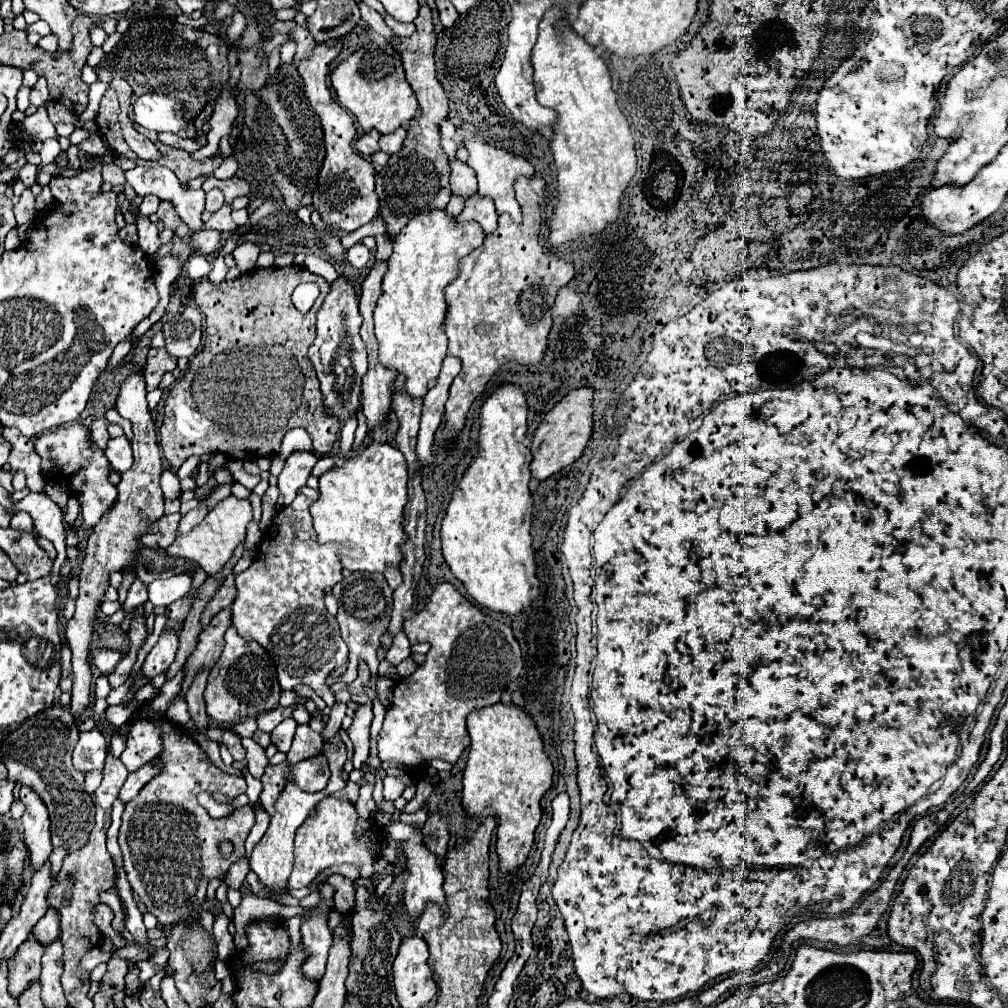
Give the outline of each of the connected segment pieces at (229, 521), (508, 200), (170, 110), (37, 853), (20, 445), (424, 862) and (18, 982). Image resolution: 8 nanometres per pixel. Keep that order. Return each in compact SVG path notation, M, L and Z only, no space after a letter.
M228 496L228 498L220 500L192 532L180 534L176 538L176 542L168 548L168 554L180 556L180 558L190 558L190 560L198 562L206 574L216 574L228 562L234 548L244 540L246 524L250 520L252 520L250 502L236 498L236 496Z
M466 138L462 142L462 146L468 150L470 158L468 158L468 164L476 170L476 178L478 178L478 192L484 194L484 196L490 196L496 204L496 212L498 214L510 214L516 222L520 222L520 206L516 202L516 194L514 194L514 180L516 176L524 174L524 176L532 176L534 174L534 166L524 158L524 156L518 156L518 154L512 154L512 152L506 152L504 148L496 148L496 146L490 146L488 142L480 140L480 138Z
M142 94L134 102L134 120L146 130L172 132L190 140L198 136L194 120L184 118L184 106L164 94Z
M28 786L20 788L20 800L26 806L26 810L22 814L24 840L28 844L32 868L38 870L44 864L44 860L48 860L48 856L52 852L48 808L44 806L42 798Z
M2 426L2 436L14 446L12 454L8 458L8 466L12 470L24 470L28 478L28 490L30 492L42 492L46 488L46 480L40 474L40 456L34 450L34 442L16 428L4 428Z
M390 822L388 826L384 826L384 832L388 838L396 840L400 844L400 850L404 854L404 866L408 870L408 882L406 882L406 888L404 888L404 902L406 902L406 908L408 908L408 914L410 918L418 918L426 904L428 902L436 902L440 906L444 906L446 898L444 898L444 890L442 890L442 884L444 884L444 874L442 874L442 868L438 864L438 858L424 846L424 834L422 834L422 828L416 826L416 824L402 824L402 822Z
M30 934L26 942L20 944L16 954L8 962L8 990L12 998L18 998L32 982L40 976L40 958L42 958L44 946L36 942L36 938Z

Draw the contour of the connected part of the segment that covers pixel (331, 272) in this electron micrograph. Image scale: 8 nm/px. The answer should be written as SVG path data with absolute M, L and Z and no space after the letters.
M308 254L305 258L303 266L304 268L308 268L312 274L318 274L318 276L326 278L328 282L330 282L330 280L334 280L334 276L336 276L334 266L332 266L328 260L320 258L318 254Z

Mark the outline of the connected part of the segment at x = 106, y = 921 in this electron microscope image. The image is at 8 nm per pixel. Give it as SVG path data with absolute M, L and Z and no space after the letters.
M98 904L98 906L96 906L96 918L94 918L94 924L96 924L106 936L108 936L108 932L112 930L112 928L110 928L112 918L114 918L114 912L112 912L110 906L106 906L106 904Z

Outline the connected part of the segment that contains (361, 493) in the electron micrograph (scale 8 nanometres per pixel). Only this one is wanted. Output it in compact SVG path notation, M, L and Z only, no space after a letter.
M372 442L366 448L362 448L356 454L350 454L348 458L344 458L342 464L332 466L328 472L324 472L318 480L320 480L320 498L316 500L316 504L310 506L310 514L312 514L312 522L314 522L314 530L318 536L320 544L326 542L334 542L338 544L342 550L340 562L344 568L348 568L350 572L356 570L364 570L364 572L384 572L386 566L400 566L402 560L402 552L400 552L400 544L408 540L408 536L402 530L402 510L404 510L404 502L406 502L406 462L404 456L400 454L400 450L388 446L388 444L380 444L380 442Z

